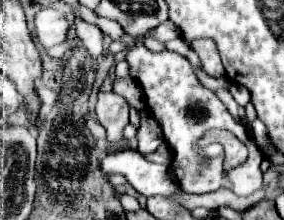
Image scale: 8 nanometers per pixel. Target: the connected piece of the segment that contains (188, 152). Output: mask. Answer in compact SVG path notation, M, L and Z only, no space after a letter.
M142 43L134 45L128 55L126 55L126 61L130 63L130 75L142 85L142 91L146 95L146 105L150 107L154 119L160 123L162 127L162 133L164 133L164 139L168 143L168 147L172 149L174 157L172 157L172 171L182 187L182 191L186 193L208 193L208 191L216 191L220 185L216 183L216 177L220 177L220 167L222 163L210 163L204 173L200 175L198 169L196 169L196 163L204 157L204 155L210 155L210 147L198 147L198 141L202 139L204 131L208 129L230 129L234 131L234 135L248 147L248 161L244 165L240 165L238 169L234 169L234 173L242 173L248 171L248 173L262 173L260 171L260 163L264 159L262 151L256 147L256 143L252 141L248 129L238 123L230 113L228 109L224 107L224 103L212 93L208 91L206 87L200 85L200 81L196 79L190 63L178 55L178 53L172 53L172 51L162 51L162 53L152 53L150 49L146 49Z

